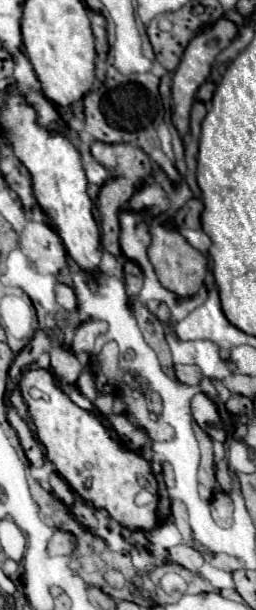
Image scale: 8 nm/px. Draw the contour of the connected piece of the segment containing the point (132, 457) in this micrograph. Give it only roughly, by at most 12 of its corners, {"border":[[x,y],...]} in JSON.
{"border":[[49,369],[19,389],[47,459],[83,501],[127,529],[153,529],[135,503],[149,461],[69,399]]}

